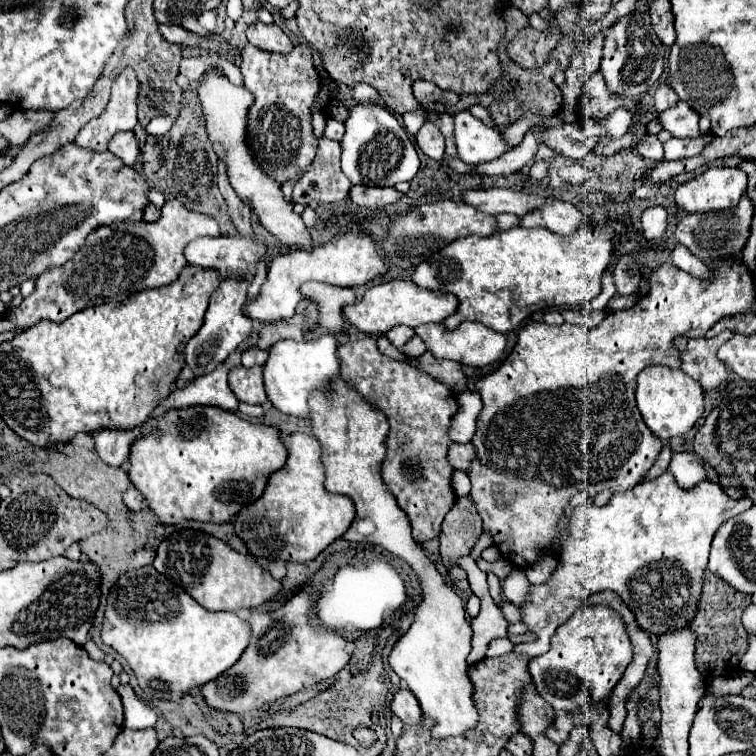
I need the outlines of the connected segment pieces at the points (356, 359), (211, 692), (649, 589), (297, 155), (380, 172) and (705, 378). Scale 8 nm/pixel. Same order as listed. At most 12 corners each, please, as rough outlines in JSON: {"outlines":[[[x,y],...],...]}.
{"outlines":[[[339,345],[349,385],[387,415],[381,477],[417,543],[455,503],[455,395],[379,353]],[[311,597],[251,613],[239,661],[201,687],[247,713],[349,665],[349,641],[309,623]],[[671,473],[577,507],[529,587],[533,659],[615,591],[651,633],[685,627],[715,531],[747,511]],[[311,47],[241,49],[247,143],[279,183],[317,151]],[[357,103],[341,169],[353,185],[411,181],[419,157],[395,115]],[[677,337],[681,371],[705,391],[727,383],[713,339]]]}

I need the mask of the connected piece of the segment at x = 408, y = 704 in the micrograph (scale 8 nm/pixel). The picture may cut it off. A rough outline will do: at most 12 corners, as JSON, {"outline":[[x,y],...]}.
{"outline":[[399,689],[391,711],[403,725],[417,725],[423,717],[419,701],[409,689]]}

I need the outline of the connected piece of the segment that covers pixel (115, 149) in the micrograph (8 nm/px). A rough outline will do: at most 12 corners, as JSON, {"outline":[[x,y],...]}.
{"outline":[[133,131],[115,133],[109,151],[125,165],[139,157]]}

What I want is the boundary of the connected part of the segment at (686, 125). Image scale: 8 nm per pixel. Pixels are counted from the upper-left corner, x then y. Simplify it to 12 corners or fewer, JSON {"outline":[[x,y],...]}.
{"outline":[[685,101],[655,115],[673,137],[697,137],[699,113]]}

